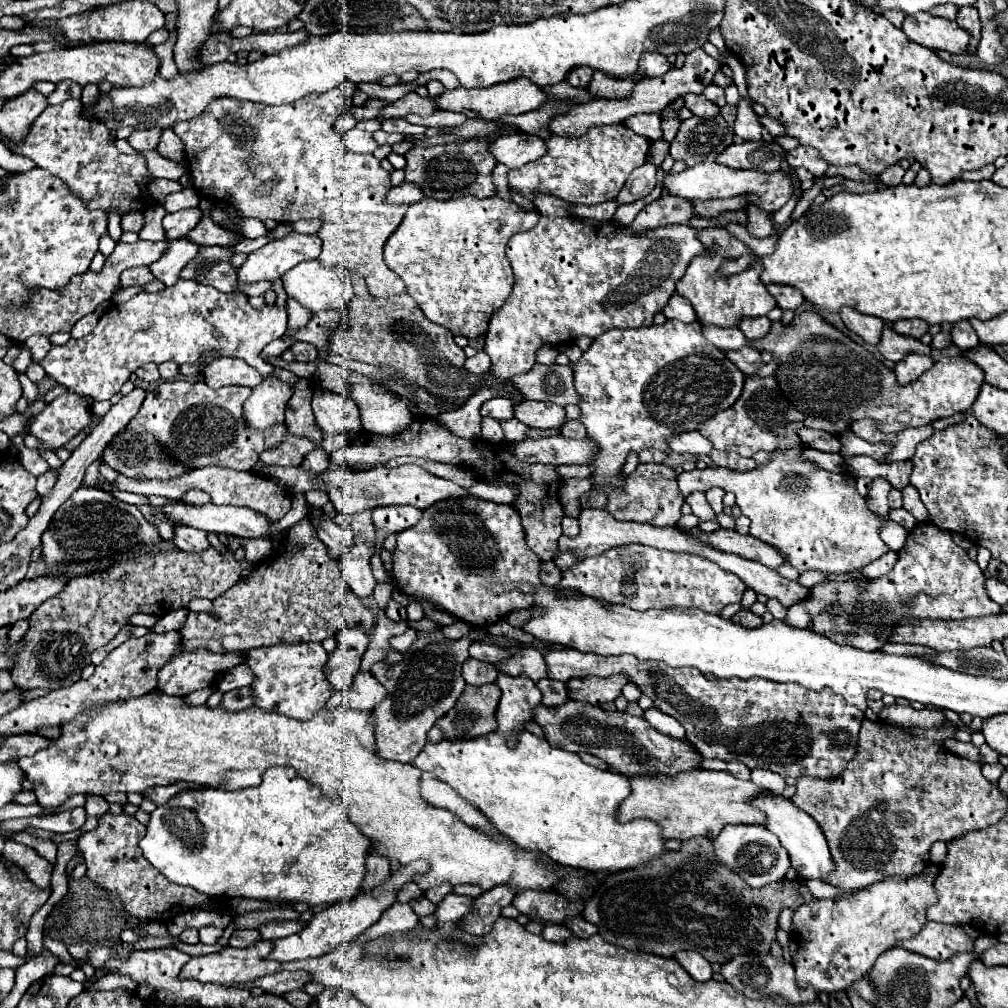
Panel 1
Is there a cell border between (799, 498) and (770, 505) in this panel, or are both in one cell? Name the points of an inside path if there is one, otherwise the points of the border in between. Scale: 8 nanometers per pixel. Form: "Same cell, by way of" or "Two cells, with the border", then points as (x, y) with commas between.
Same cell, by way of (784, 502)

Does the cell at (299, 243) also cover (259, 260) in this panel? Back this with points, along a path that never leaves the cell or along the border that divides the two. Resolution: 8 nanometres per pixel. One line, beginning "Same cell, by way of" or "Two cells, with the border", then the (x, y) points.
Same cell, by way of (274, 258)

